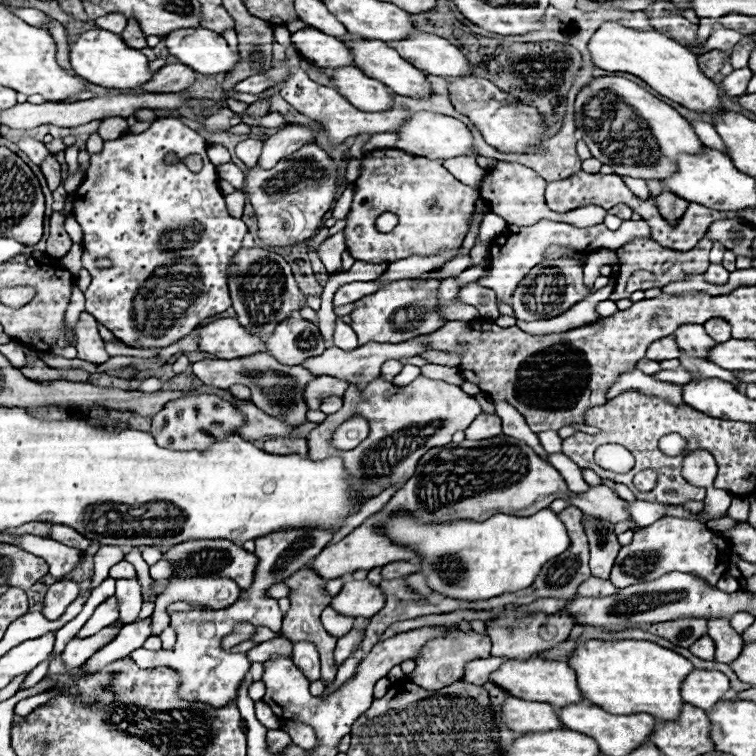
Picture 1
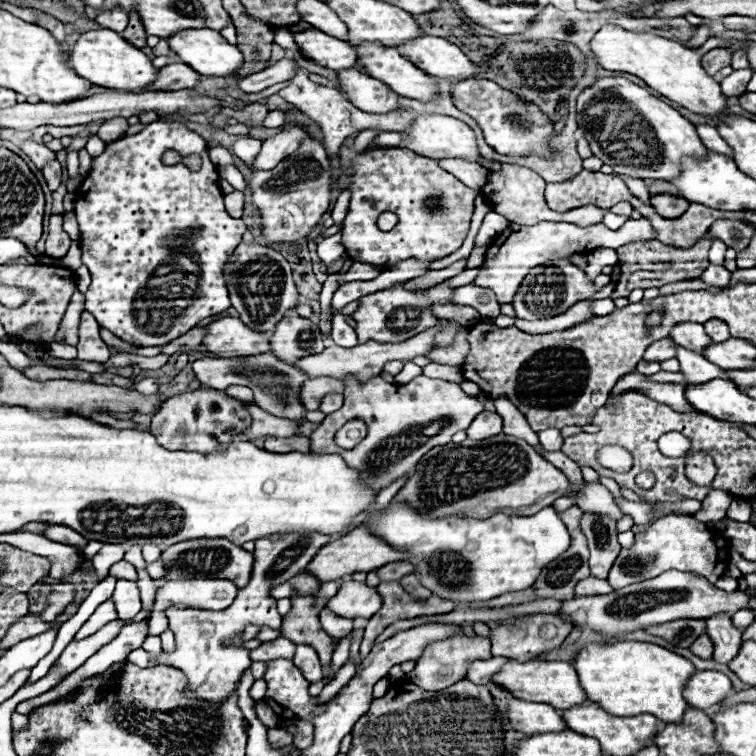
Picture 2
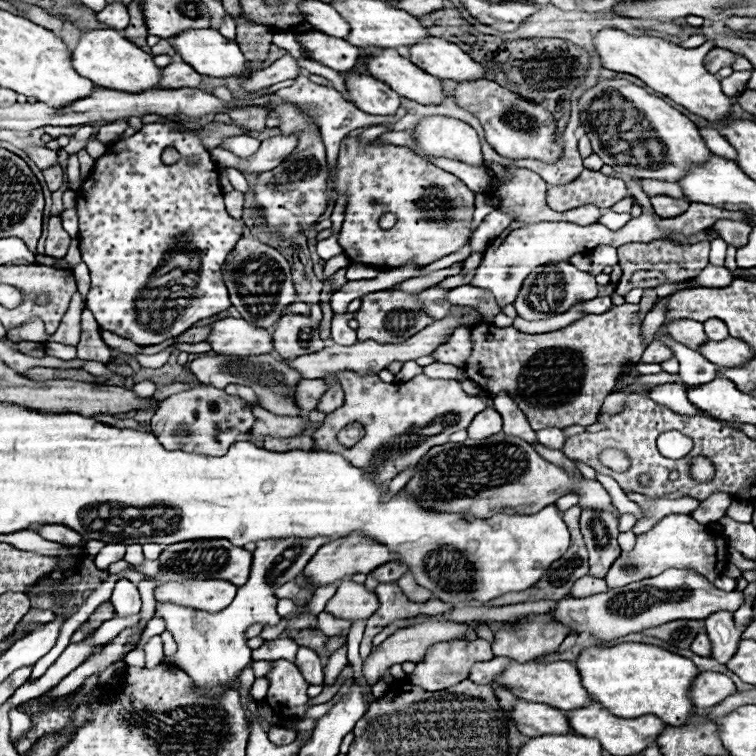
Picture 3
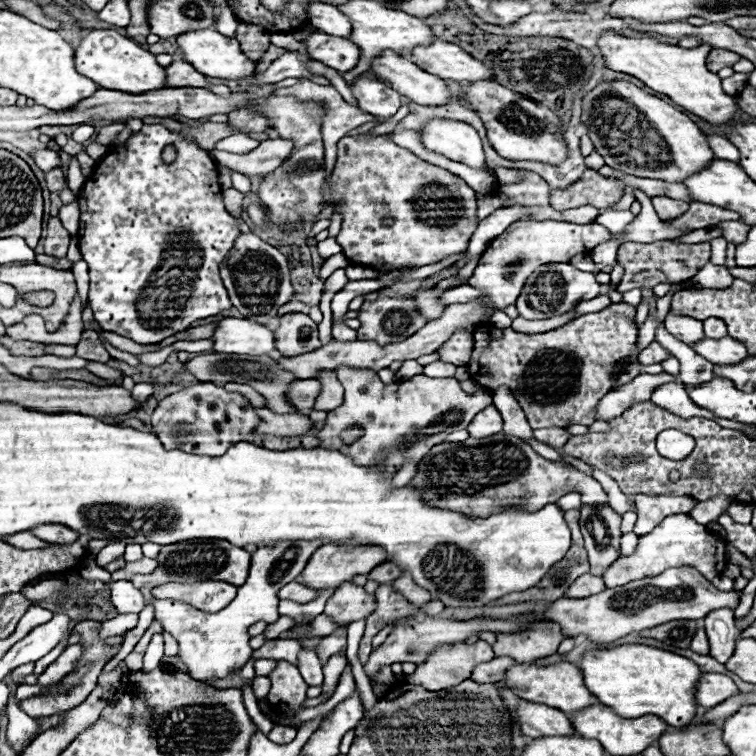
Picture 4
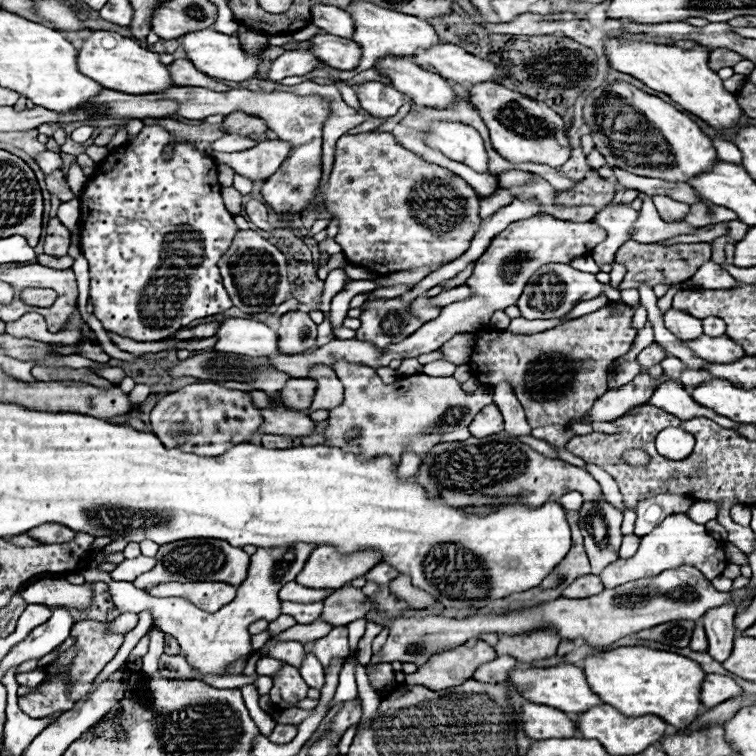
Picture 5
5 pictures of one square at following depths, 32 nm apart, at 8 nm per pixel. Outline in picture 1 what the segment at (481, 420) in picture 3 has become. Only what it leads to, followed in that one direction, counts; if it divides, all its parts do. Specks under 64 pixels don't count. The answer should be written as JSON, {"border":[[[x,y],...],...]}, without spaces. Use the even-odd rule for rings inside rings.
{"border":[[[480,414],[476,420],[464,430],[466,440],[484,440],[484,438],[494,438],[502,434],[500,418],[496,414]]]}

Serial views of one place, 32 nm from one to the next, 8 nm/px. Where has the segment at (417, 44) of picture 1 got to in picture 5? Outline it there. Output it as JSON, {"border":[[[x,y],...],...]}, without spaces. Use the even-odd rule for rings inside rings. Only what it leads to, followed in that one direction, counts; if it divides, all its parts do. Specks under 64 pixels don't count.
{"border":[[[438,42],[432,48],[416,50],[412,62],[432,74],[458,82],[464,88],[470,88],[476,82],[498,82],[504,72],[502,68],[476,58],[460,46],[448,42]]]}

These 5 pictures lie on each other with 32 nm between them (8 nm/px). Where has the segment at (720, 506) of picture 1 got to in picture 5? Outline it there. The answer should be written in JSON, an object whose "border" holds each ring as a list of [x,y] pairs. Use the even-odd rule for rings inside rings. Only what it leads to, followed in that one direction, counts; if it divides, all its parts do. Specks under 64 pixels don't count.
{"border":[[[694,502],[694,506],[686,512],[688,518],[692,518],[698,524],[706,524],[710,520],[716,520],[720,506],[716,502]]]}

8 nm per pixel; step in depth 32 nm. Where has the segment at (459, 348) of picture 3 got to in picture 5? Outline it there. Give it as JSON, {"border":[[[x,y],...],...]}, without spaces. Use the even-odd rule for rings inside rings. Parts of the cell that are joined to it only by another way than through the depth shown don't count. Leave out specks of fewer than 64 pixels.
{"border":[[[460,332],[458,336],[454,336],[452,340],[448,340],[442,348],[440,348],[444,360],[460,366],[460,364],[468,364],[470,354],[472,354],[472,334],[468,332]]]}

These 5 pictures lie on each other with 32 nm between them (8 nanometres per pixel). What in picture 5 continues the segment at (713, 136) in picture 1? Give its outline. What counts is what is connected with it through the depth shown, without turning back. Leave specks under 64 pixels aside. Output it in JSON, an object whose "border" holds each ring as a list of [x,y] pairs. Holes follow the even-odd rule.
{"border":[[[712,138],[712,146],[716,148],[716,154],[718,154],[718,160],[726,160],[726,162],[732,162],[732,164],[740,164],[740,150],[728,142],[728,140],[722,140],[722,138]]]}

